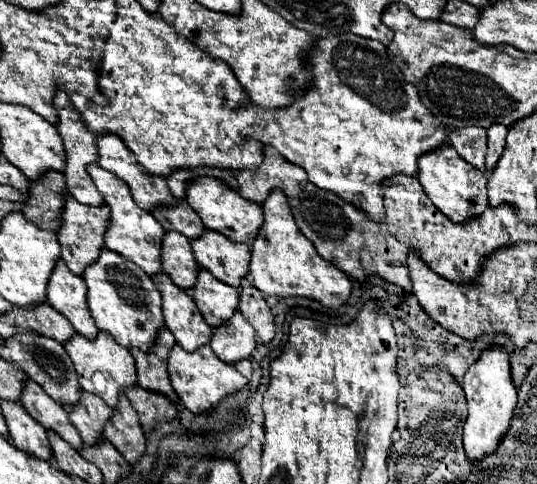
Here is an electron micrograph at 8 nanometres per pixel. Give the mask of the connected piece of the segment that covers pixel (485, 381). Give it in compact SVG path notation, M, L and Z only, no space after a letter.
M501 347L483 351L481 359L469 367L463 381L463 391L467 399L467 419L463 427L463 449L467 459L481 461L483 457L497 451L499 441L511 427L511 419L517 405L517 387L509 373L509 357Z

